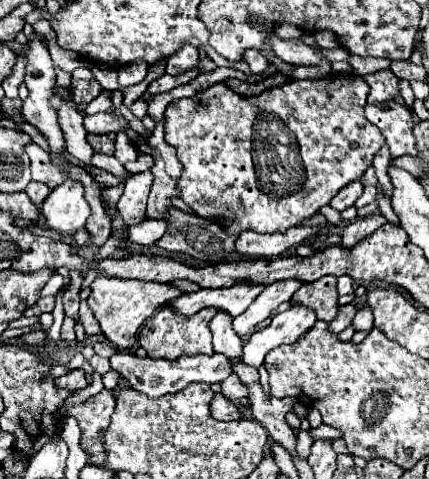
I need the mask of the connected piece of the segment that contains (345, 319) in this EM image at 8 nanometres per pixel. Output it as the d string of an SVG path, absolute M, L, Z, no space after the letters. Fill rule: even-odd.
M352 303L348 305L340 305L338 307L338 315L328 323L328 329L332 333L340 333L342 329L346 329L350 323L352 323L352 317L356 315L356 307Z

